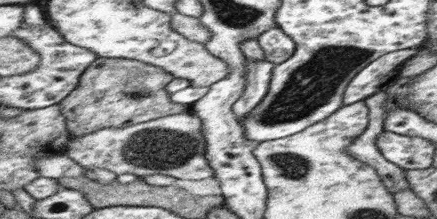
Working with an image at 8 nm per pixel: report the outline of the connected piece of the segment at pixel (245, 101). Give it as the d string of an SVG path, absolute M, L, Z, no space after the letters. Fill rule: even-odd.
M247 58L245 61L245 66L247 66L245 67L245 91L232 106L239 122L251 109L255 109L255 106L265 100L275 65L265 59Z

